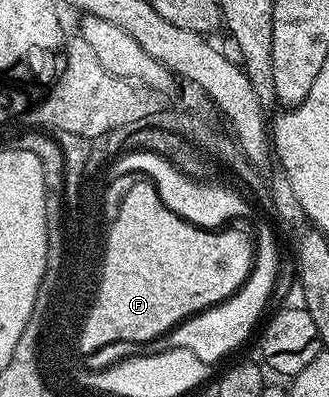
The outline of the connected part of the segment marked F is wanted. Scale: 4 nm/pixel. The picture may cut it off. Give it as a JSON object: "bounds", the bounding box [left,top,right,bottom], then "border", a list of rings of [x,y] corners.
{"bounds":[81,180,253,353],"border":[[[151,180],[138,182],[121,202],[116,220],[109,230],[98,291],[87,310],[91,322],[81,333],[81,353],[100,350],[101,346],[113,342],[145,343],[146,340],[165,336],[184,320],[190,320],[192,316],[200,315],[235,295],[251,275],[253,267],[252,237],[238,232],[237,228],[198,228],[165,206]]]}

